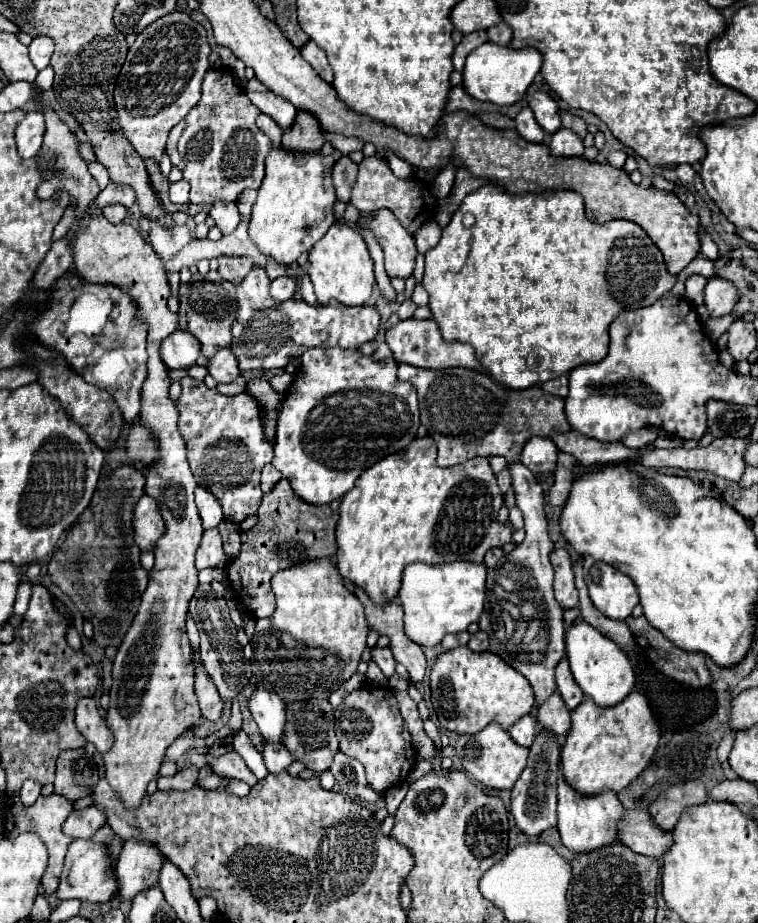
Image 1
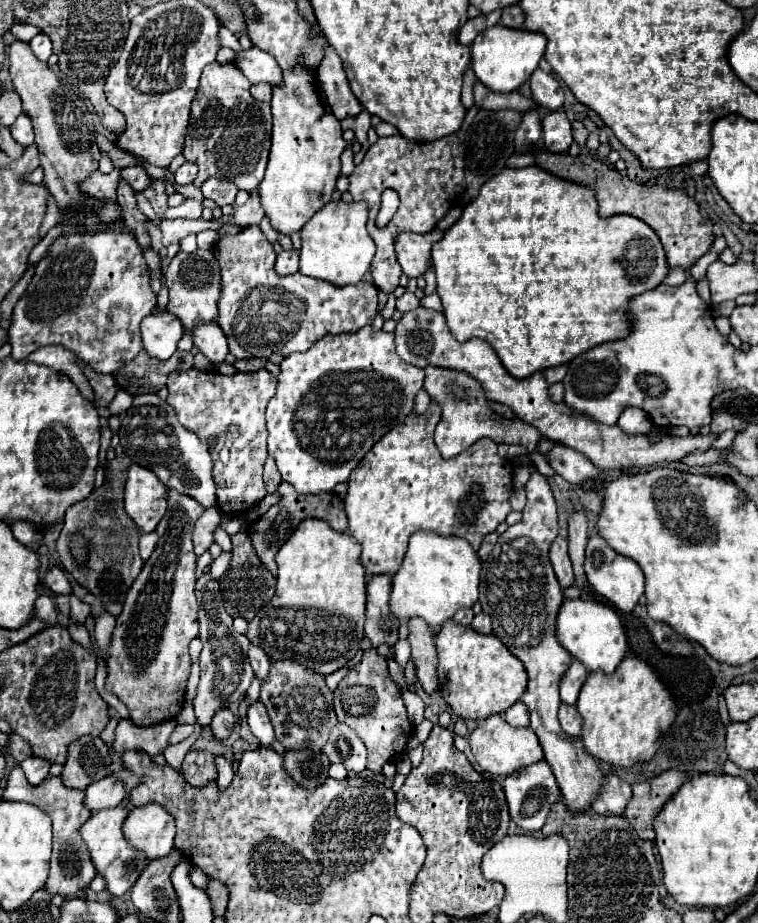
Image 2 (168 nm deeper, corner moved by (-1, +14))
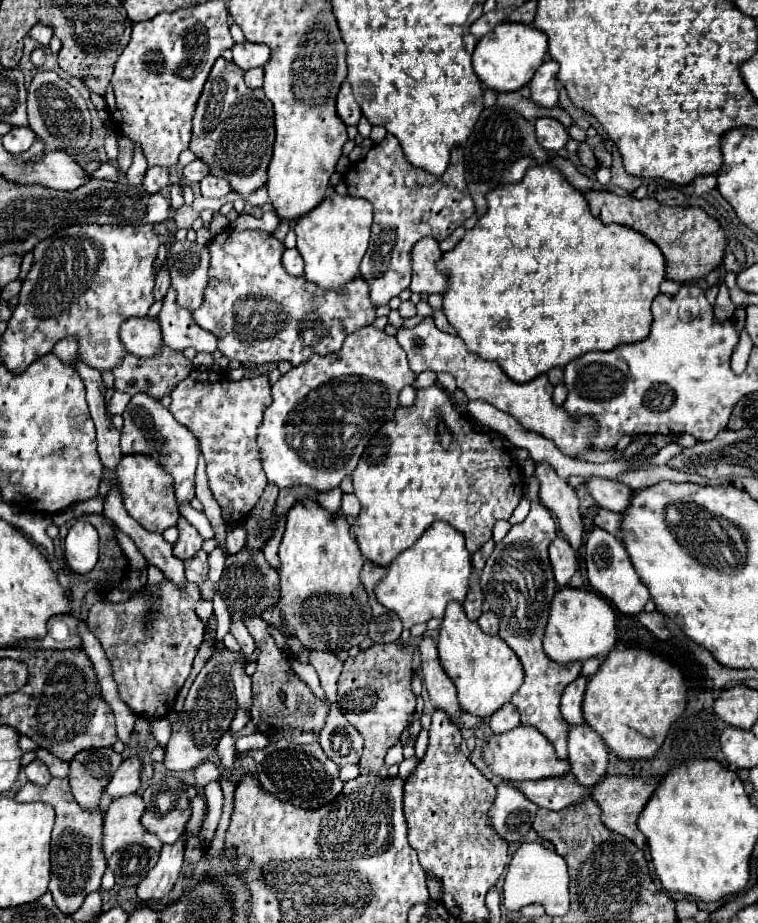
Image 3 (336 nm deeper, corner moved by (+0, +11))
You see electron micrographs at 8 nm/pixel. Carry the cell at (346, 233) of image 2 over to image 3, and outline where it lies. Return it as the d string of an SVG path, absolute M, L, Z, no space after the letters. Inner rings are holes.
M338 195L326 197L316 209L306 213L304 217L294 221L294 231L300 251L304 259L304 277L316 283L322 289L342 289L354 277L358 277L358 269L362 257L368 249L372 225L372 205L366 199Z

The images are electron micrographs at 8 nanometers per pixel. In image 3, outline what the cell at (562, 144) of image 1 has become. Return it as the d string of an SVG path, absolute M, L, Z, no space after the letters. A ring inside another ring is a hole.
M552 117L536 119L536 137L538 145L542 145L548 151L560 151L570 141L566 127Z

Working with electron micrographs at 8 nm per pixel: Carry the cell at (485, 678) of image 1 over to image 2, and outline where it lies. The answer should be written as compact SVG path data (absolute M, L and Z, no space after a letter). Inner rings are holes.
M447 620L441 626L435 644L439 658L439 692L459 718L483 720L493 714L503 714L503 710L513 706L513 702L523 696L527 672L493 634L479 634L471 626Z

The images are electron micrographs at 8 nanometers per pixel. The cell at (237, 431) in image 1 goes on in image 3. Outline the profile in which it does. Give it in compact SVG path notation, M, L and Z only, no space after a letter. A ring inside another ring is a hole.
M192 369L190 375L174 387L170 397L170 413L174 419L186 425L200 441L208 465L208 485L222 507L226 523L242 523L268 483L262 473L256 443L264 409L272 403L268 375L232 381L212 369Z

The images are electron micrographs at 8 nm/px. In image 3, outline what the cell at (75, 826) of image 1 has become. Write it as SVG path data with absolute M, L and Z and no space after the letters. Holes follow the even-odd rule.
M138 755L122 761L122 765L116 769L110 783L106 785L104 795L110 799L118 799L136 793L136 789L140 787L140 767L142 759Z

